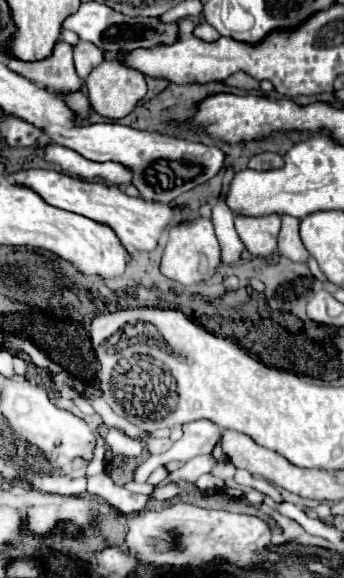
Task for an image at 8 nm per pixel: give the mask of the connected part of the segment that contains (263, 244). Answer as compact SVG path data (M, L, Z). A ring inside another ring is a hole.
M235 217L235 229L245 249L263 259L267 265L279 263L277 237L281 231L281 217Z

